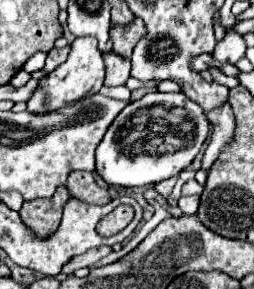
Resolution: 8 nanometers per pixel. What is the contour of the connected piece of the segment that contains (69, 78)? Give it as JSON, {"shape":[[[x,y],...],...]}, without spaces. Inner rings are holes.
{"shape":[[[93,36],[75,38],[75,42],[71,44],[71,54],[67,62],[39,82],[39,90],[27,102],[27,110],[35,114],[53,112],[57,108],[63,108],[67,104],[73,104],[77,100],[97,94],[99,88],[103,86],[103,80],[105,80],[105,64],[103,64],[103,54],[97,48],[97,40],[93,40]]]}

